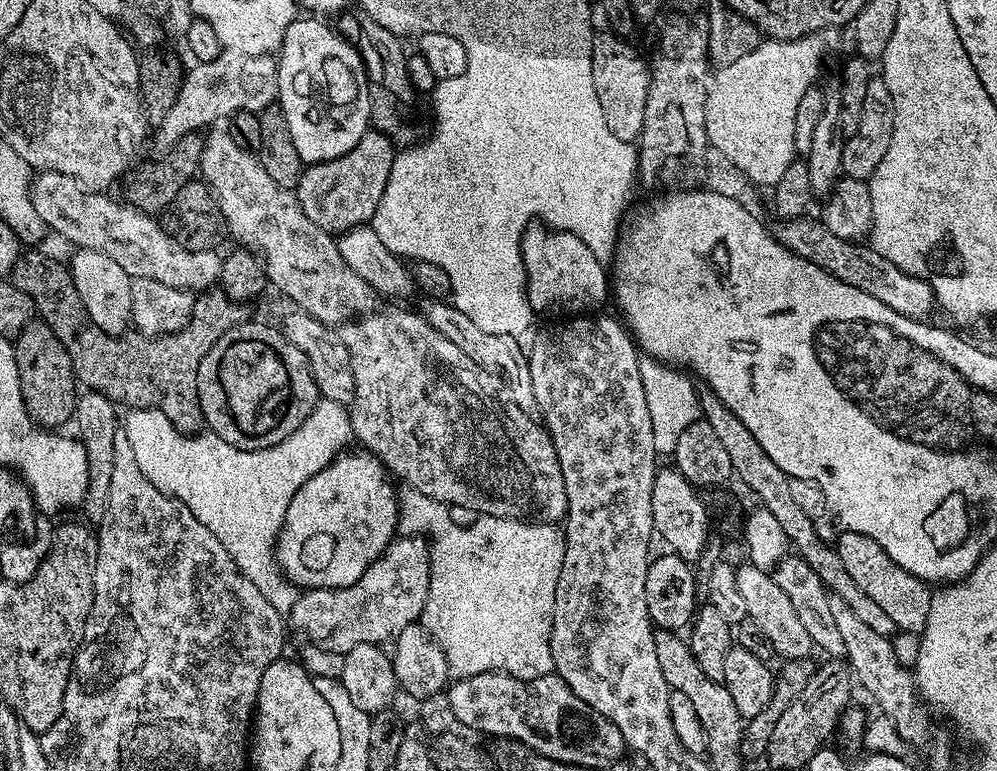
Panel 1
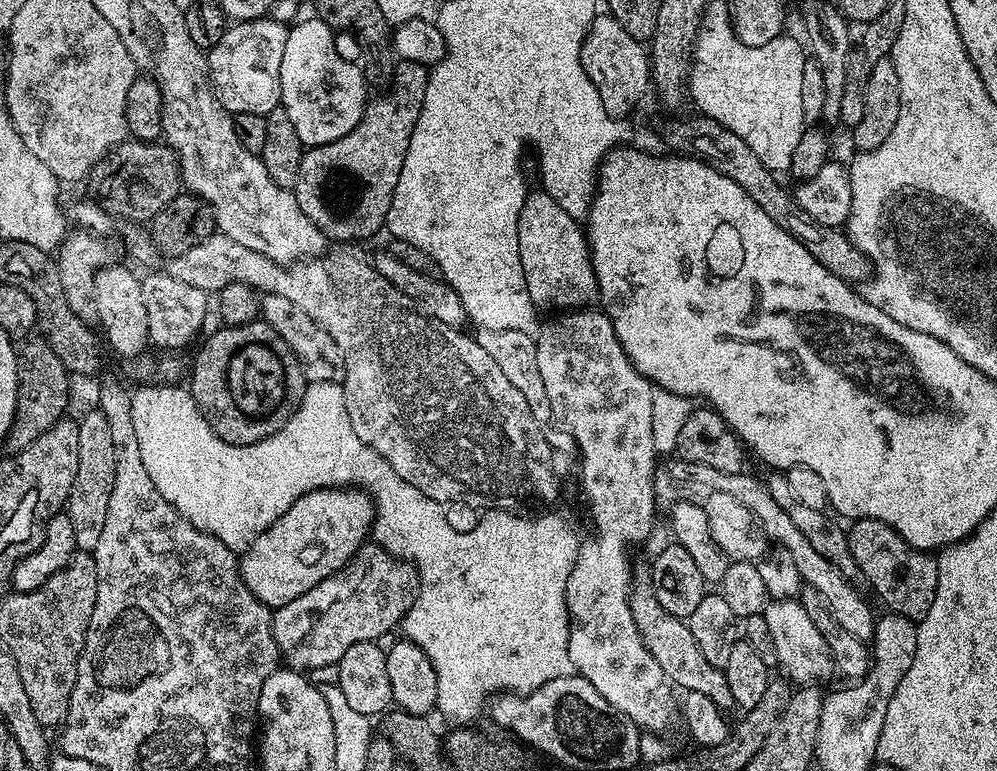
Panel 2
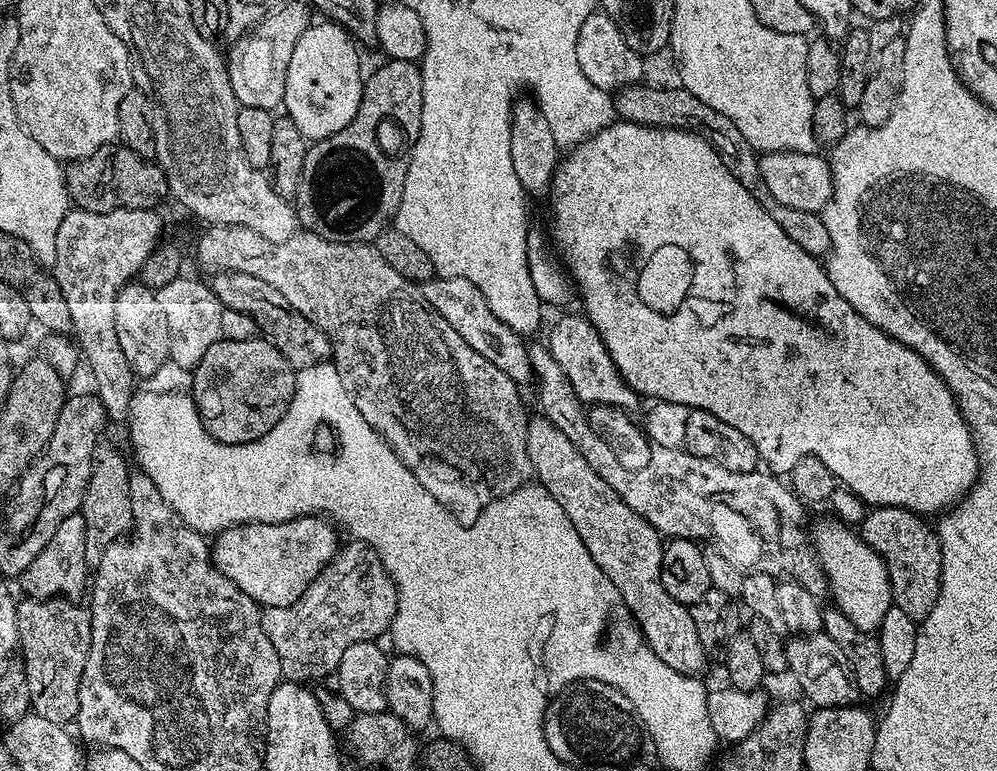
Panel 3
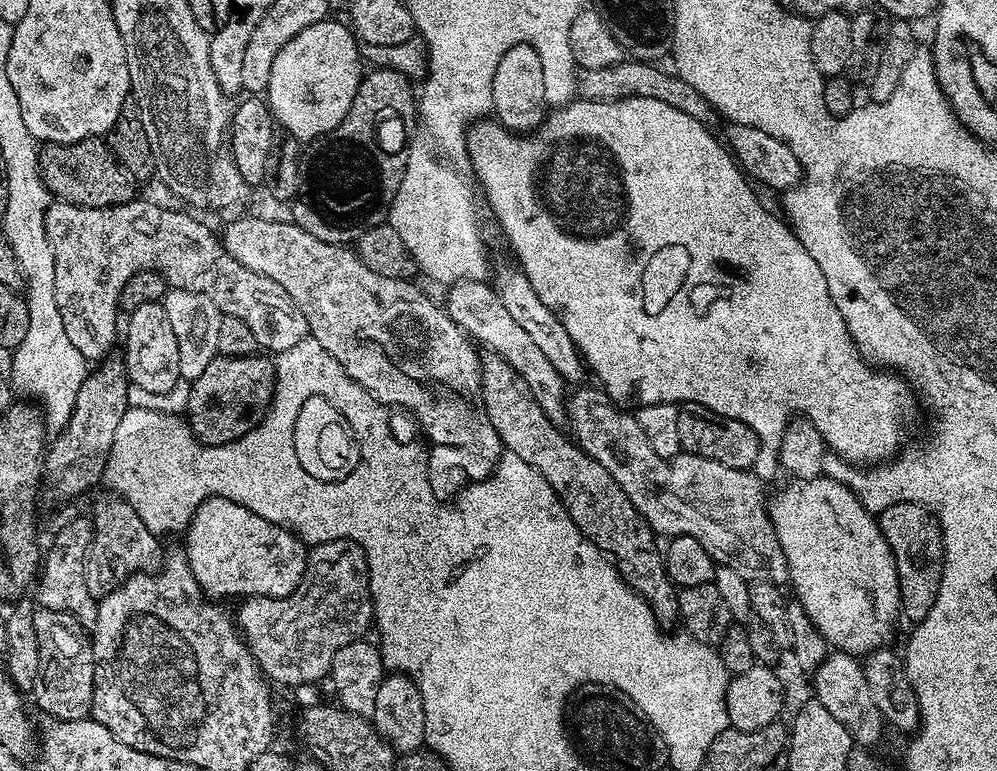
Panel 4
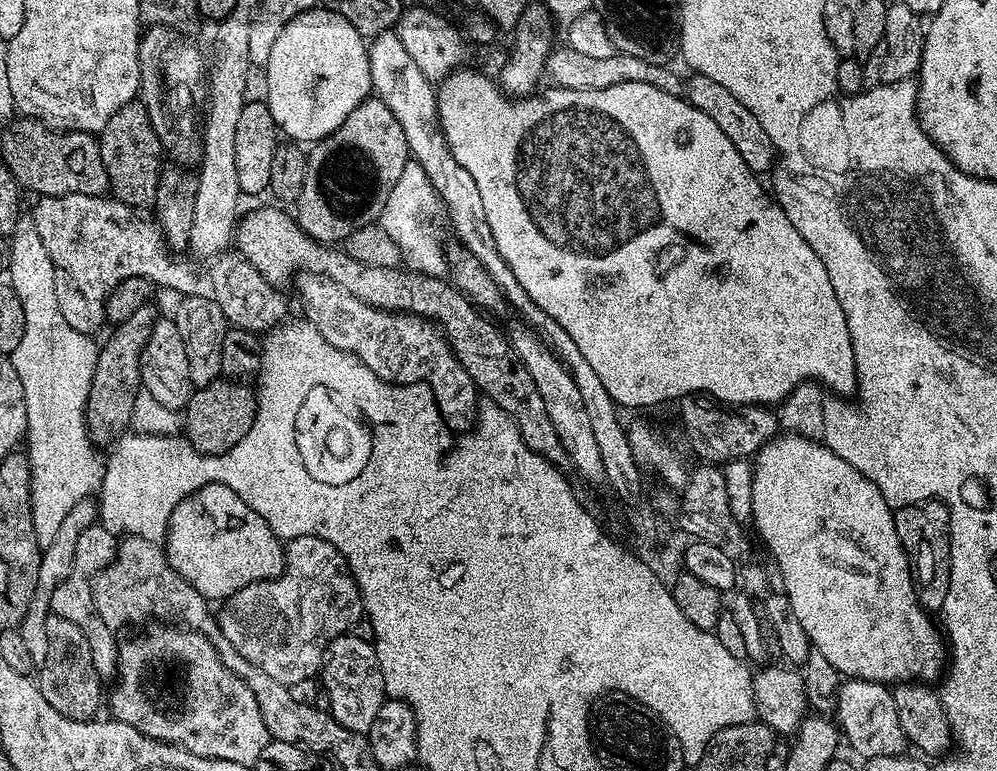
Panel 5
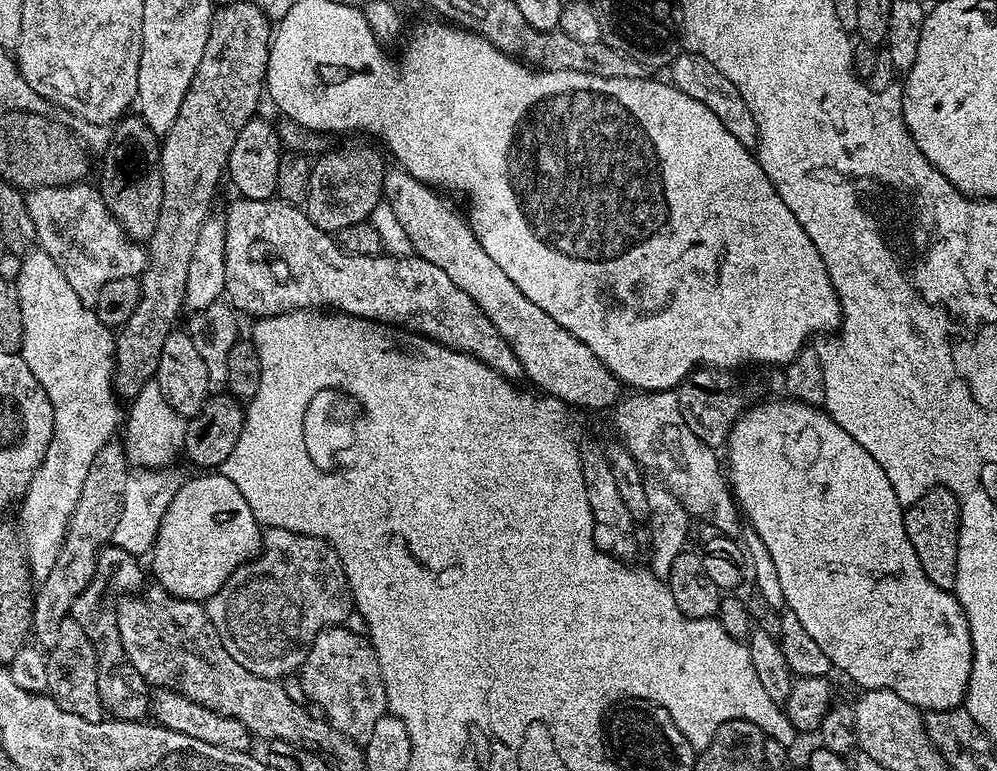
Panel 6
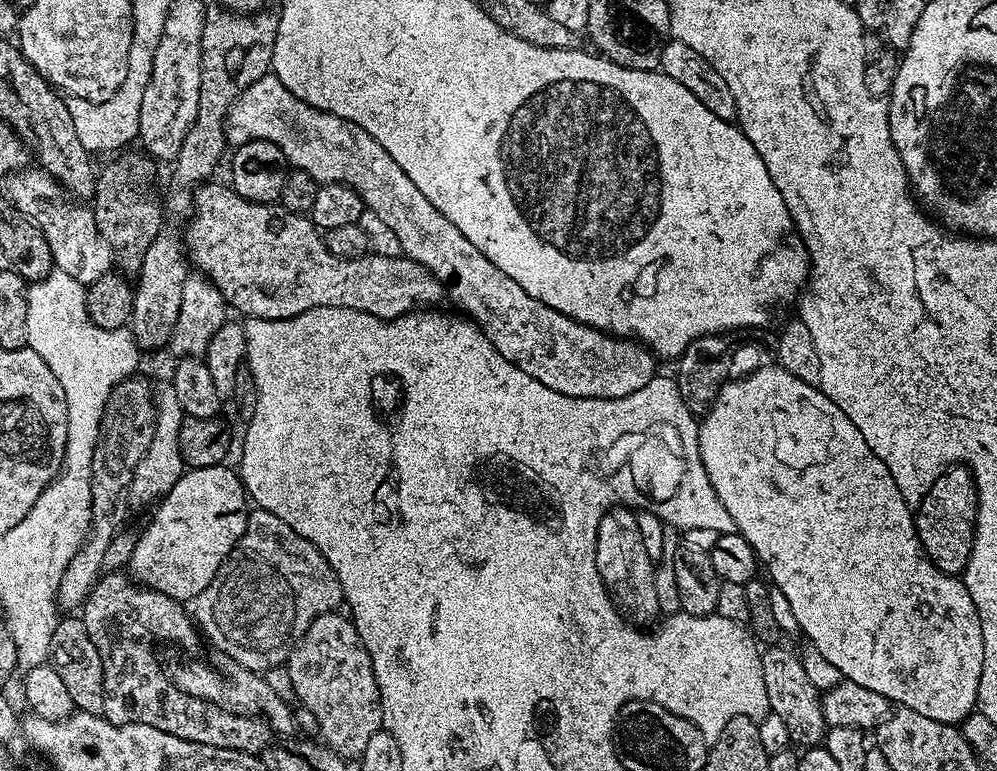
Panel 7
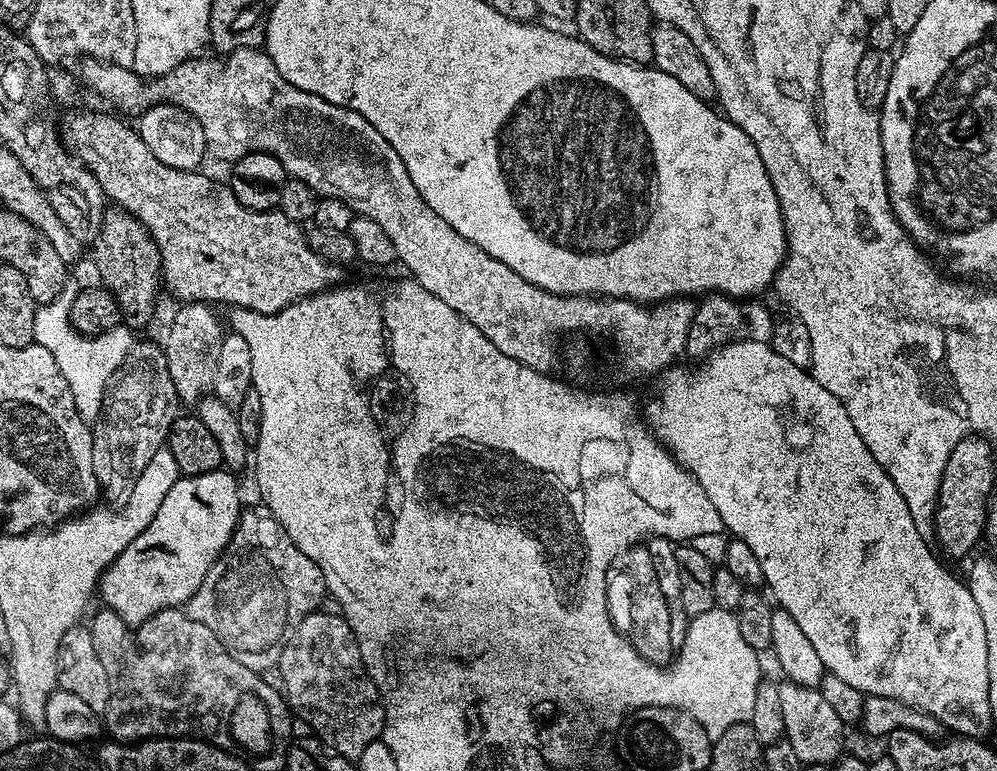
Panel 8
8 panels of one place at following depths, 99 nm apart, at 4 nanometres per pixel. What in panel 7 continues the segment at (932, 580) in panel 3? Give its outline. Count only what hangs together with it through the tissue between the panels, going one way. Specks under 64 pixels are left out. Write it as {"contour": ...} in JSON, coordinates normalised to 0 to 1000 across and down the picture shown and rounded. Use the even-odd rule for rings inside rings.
{"contour":[[[956,604],[944,615],[933,630],[918,660],[919,691],[925,703],[931,726],[954,747],[963,747],[975,722],[975,699],[979,695],[979,661],[981,645],[979,626],[970,606]]]}

